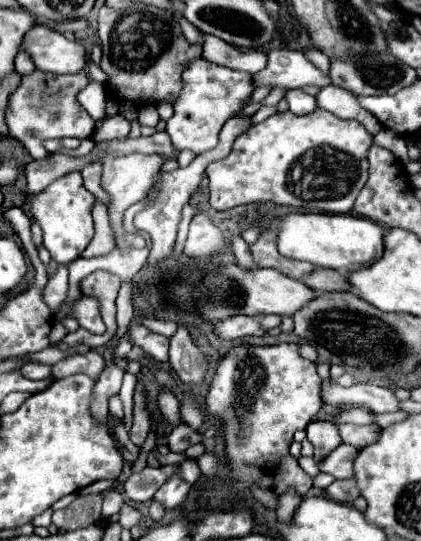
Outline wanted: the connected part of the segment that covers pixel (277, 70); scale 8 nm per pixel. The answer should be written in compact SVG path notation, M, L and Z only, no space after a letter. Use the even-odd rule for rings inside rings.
M277 48L269 50L269 62L263 70L253 74L253 86L269 88L303 88L317 84L319 88L331 84L329 76L319 72L299 50Z

